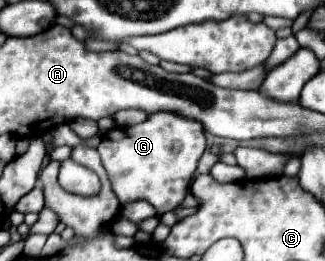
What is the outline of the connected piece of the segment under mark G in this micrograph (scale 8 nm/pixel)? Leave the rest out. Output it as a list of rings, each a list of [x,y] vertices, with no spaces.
[[[151,113],[139,125],[111,129],[97,149],[119,201],[125,205],[145,199],[163,215],[175,211],[189,193],[193,173],[207,143],[199,121],[189,121],[179,113]]]

